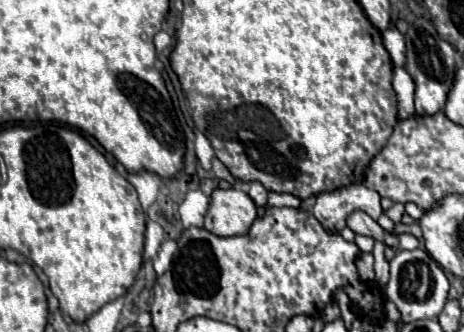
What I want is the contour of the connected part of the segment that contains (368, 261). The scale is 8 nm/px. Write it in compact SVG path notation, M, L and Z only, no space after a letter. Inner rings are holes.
M360 254L356 266L358 266L362 280L366 280L366 282L374 280L374 258L372 258L372 254Z

